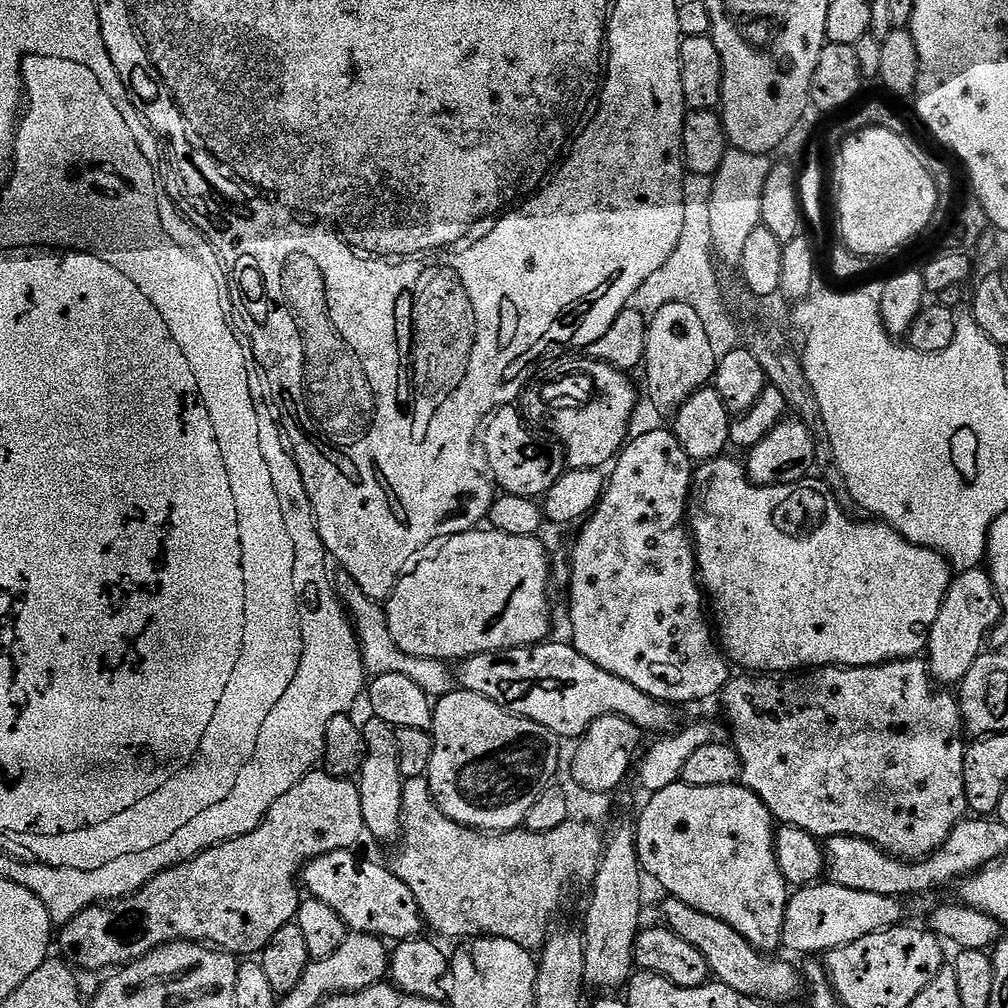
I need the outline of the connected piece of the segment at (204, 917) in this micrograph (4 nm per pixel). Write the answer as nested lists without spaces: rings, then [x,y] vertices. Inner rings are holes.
[[[313,770],[302,778],[302,782],[298,782],[298,786],[294,786],[294,790],[282,794],[282,798],[270,806],[264,821],[250,834],[242,834],[242,838],[216,844],[199,852],[186,864],[175,864],[173,868],[159,872],[152,877],[150,883],[142,886],[132,896],[107,906],[82,909],[69,924],[59,929],[59,955],[69,965],[77,969],[85,968],[88,972],[108,967],[112,970],[119,969],[143,960],[163,944],[177,942],[203,942],[237,958],[255,957],[263,953],[270,938],[278,934],[282,926],[295,921],[302,899],[302,888],[298,881],[306,865],[331,852],[355,849],[360,836],[364,835],[359,787],[343,776]]]

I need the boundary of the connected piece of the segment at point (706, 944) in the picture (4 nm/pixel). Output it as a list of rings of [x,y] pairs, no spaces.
[[[675,898],[665,901],[663,923],[682,938],[686,938],[686,942],[690,942],[690,946],[694,946],[694,950],[698,950],[698,954],[706,958],[712,976],[719,983],[730,986],[730,990],[738,990],[738,994],[743,996],[750,996],[761,1002],[769,1000],[772,1004],[790,999],[799,988],[801,991],[801,977],[797,969],[795,972],[786,961],[772,960],[776,958],[759,952],[753,944],[746,942],[746,938],[742,938],[742,934],[738,934],[738,930],[726,926],[726,922],[718,918],[710,918],[710,914],[688,908],[686,902]]]

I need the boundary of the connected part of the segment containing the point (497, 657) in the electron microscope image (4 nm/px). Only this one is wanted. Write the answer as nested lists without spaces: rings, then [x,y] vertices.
[[[545,642],[531,648],[507,648],[504,652],[487,652],[469,656],[459,665],[459,687],[466,692],[482,694],[482,698],[490,698],[490,702],[502,706],[507,712],[538,722],[538,726],[546,726],[546,730],[550,730],[565,741],[572,739],[575,741],[583,736],[585,730],[603,716],[626,718],[630,722],[634,722],[634,726],[638,726],[641,733],[644,734],[648,734],[648,732],[668,734],[677,727],[676,716],[672,713],[675,712],[673,705],[642,694],[642,690],[638,690],[638,686],[630,686],[630,682],[594,666],[594,662],[590,662],[590,658],[583,656],[577,648],[573,648],[571,643],[552,643]]]

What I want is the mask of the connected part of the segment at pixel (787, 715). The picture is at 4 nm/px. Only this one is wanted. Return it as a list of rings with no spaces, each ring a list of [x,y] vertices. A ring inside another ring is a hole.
[[[913,658],[910,660],[889,660],[886,664],[875,664],[869,668],[842,668],[839,666],[829,666],[827,668],[814,668],[811,670],[801,671],[799,674],[740,674],[737,678],[729,679],[728,685],[722,693],[722,701],[724,700],[724,708],[728,711],[728,720],[732,723],[731,743],[734,745],[736,753],[740,756],[740,761],[744,767],[742,773],[743,787],[748,788],[759,798],[762,803],[772,812],[773,821],[779,822],[781,825],[790,828],[801,828],[806,830],[811,836],[817,838],[833,836],[856,836],[860,840],[869,840],[871,844],[876,844],[889,856],[895,856],[897,860],[907,860],[915,862],[917,860],[925,860],[928,856],[933,856],[946,842],[946,838],[950,838],[950,834],[960,825],[961,820],[969,815],[968,803],[966,802],[966,782],[964,781],[964,749],[966,747],[966,733],[964,730],[964,719],[960,713],[960,702],[955,695],[952,696],[951,691],[945,690],[943,687],[937,686],[929,672],[927,663],[923,659]]]

